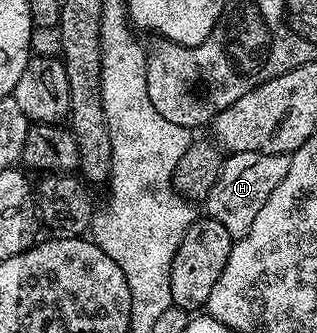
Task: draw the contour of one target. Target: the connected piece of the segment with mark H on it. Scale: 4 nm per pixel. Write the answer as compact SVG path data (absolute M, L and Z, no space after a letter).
M250 151L230 154L221 164L219 181L215 181L209 198L204 200L203 207L209 210L206 211L208 218L219 221L219 225L223 225L223 229L227 229L227 233L235 241L247 237L247 232L251 230L251 224L254 223L259 209L263 209L267 197L271 197L271 193L275 193L275 185L279 185L279 181L283 181L283 177L287 177L288 168L289 155L268 155L267 153L251 153Z

